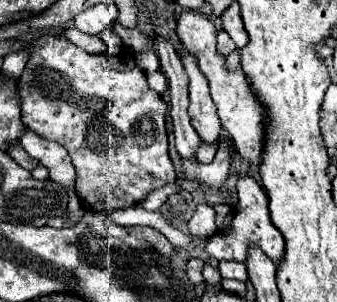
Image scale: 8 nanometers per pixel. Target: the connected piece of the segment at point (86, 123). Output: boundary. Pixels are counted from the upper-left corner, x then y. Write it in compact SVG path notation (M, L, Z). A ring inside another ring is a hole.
M44 34L38 40L34 40L28 64L20 76L20 96L22 96L22 122L26 124L26 128L34 130L40 138L46 140L54 140L58 144L62 144L70 158L72 164L76 168L76 194L80 198L80 202L84 204L86 210L102 210L102 212L114 212L110 208L130 208L140 204L152 190L176 182L176 170L174 164L168 156L168 138L166 138L166 102L162 100L160 94L156 94L148 82L146 82L146 72L136 64L132 54L88 54L82 48L74 46L70 40L66 40L64 36L52 36L52 34Z

